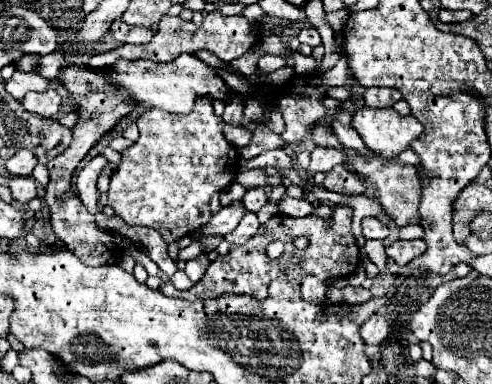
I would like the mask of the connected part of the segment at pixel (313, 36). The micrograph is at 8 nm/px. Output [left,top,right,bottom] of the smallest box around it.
[297,28,321,48]

